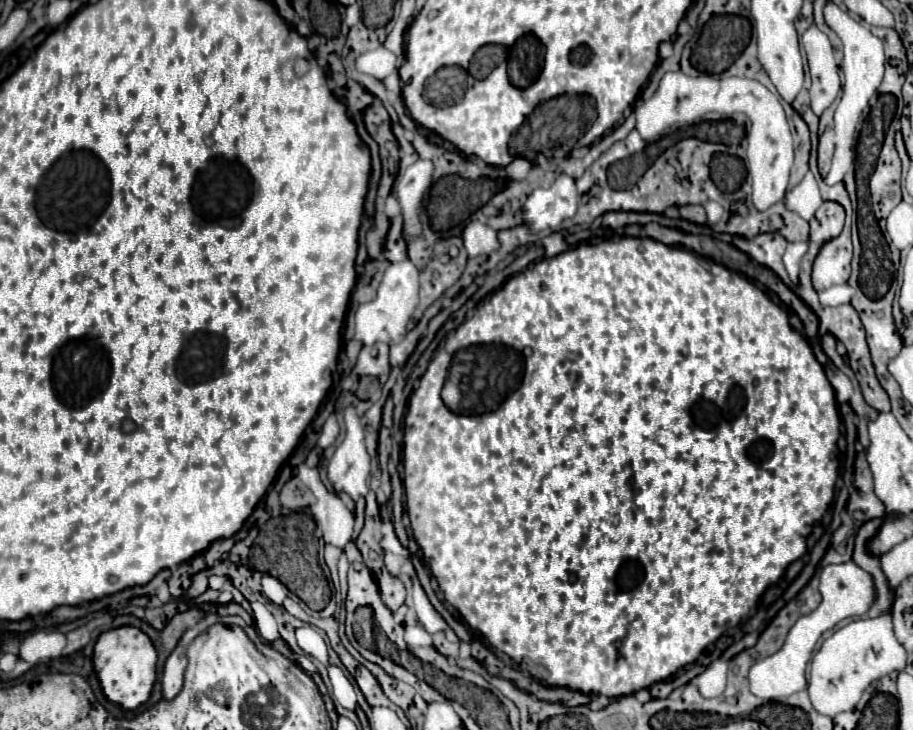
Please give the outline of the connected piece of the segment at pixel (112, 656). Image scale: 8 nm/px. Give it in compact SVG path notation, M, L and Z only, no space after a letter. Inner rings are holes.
M120 627L102 633L94 645L92 663L108 701L124 709L136 709L148 701L156 681L156 651L146 633L136 627Z

